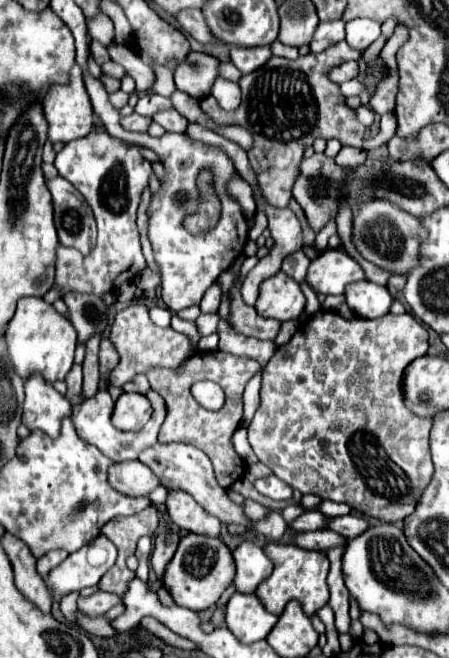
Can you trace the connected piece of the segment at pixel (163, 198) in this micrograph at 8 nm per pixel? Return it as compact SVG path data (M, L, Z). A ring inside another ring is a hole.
M128 130L116 132L116 138L124 142L138 142L146 148L152 148L164 164L166 176L162 180L160 192L152 198L150 204L150 218L148 218L148 234L154 250L154 260L162 272L162 300L172 312L178 312L186 306L198 304L208 286L216 282L216 278L242 254L248 242L248 220L242 214L242 208L236 198L232 198L226 190L230 178L236 174L232 158L216 146L206 146L190 138L188 134L170 134L166 132L160 138L152 138L148 134L134 134ZM202 168L210 168L216 180L216 192L222 200L224 214L218 226L208 232L206 236L188 236L182 226L186 214L194 212L198 206L198 190L196 190L196 176Z

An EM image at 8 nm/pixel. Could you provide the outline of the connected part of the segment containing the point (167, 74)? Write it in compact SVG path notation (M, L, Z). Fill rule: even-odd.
M154 64L155 82L150 90L137 92L139 98L147 95L149 91L153 94L159 94L165 97L170 97L176 90L174 83L173 72L166 67Z

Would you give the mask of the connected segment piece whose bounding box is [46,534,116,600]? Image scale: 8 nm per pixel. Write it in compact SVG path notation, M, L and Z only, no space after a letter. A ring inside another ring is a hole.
M100 534L88 546L82 546L74 554L70 554L58 568L54 568L46 584L54 590L54 600L60 600L62 594L72 590L82 590L88 586L96 586L108 568L116 562L116 546Z

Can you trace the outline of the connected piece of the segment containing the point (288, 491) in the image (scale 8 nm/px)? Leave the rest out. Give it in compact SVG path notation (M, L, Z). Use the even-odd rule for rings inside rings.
M272 474L256 480L254 486L262 496L268 496L272 500L290 500L292 498L292 488Z

